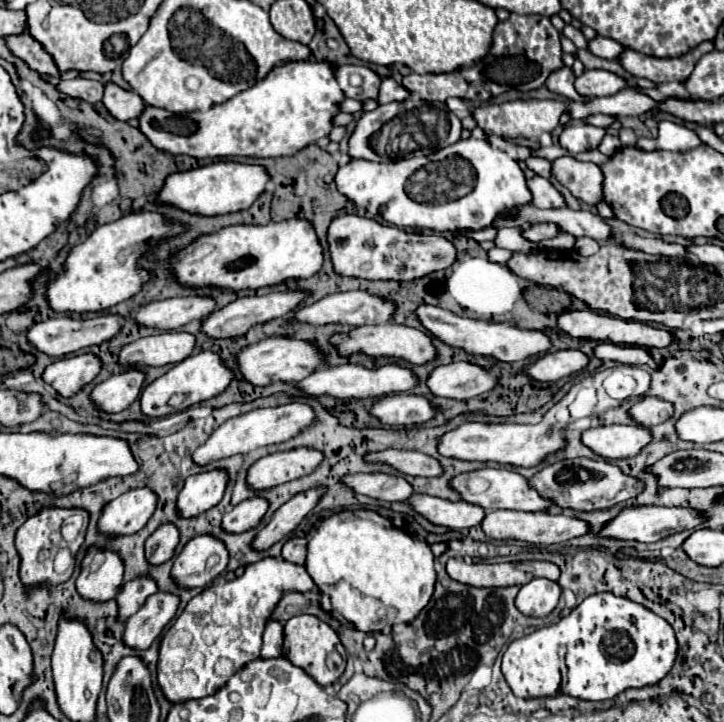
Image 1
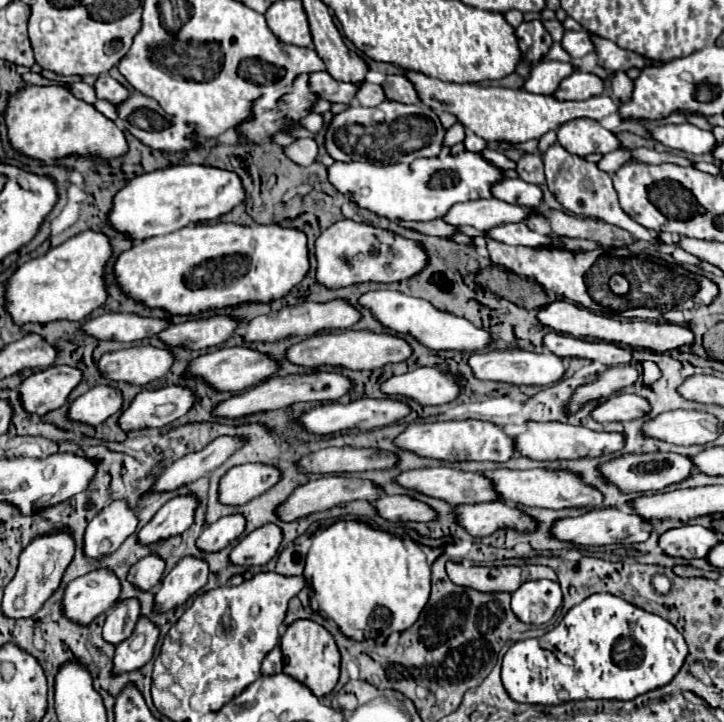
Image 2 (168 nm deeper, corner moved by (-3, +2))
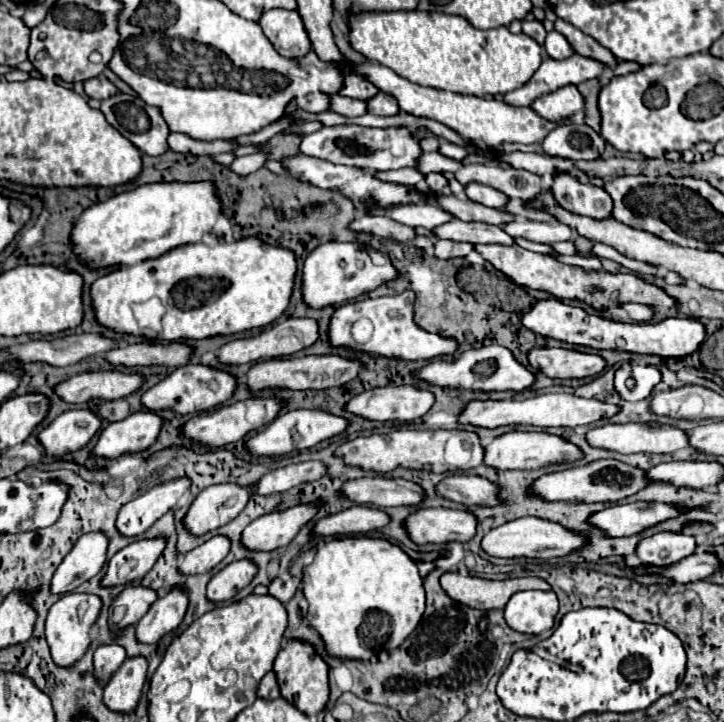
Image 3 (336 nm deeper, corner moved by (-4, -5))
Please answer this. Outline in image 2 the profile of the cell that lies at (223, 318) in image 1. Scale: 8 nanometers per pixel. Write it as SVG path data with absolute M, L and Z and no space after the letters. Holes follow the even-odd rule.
M215 315L209 319L193 319L181 325L169 325L165 331L157 333L157 339L161 339L169 349L187 347L187 349L199 351L199 349L221 345L233 335L235 329L237 329L237 323L231 317Z

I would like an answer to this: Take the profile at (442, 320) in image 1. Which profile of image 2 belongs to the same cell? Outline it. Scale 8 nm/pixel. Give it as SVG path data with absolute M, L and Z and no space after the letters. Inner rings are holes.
M369 291L363 293L359 297L359 305L369 309L373 319L377 319L383 327L399 333L399 335L411 335L415 337L421 345L425 345L427 349L435 349L435 351L479 351L483 347L487 347L491 343L491 337L485 329L477 329L471 321L455 317L453 313L447 311L439 311L435 309L429 301L419 299L419 297L411 297L399 291Z

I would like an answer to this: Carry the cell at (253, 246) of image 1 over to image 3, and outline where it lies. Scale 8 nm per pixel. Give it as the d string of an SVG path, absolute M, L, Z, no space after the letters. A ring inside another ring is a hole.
M242 238L234 242L216 242L214 246L208 246L204 242L198 244L186 244L178 246L158 258L138 262L134 266L118 266L116 270L104 274L92 284L92 302L96 310L96 318L102 326L112 328L116 332L128 332L134 336L148 336L148 338L164 338L164 340L198 340L206 336L216 334L236 334L250 328L260 328L284 314L288 308L292 290L294 290L294 278L296 278L296 256L288 248L278 248L262 242L260 238ZM158 296L162 304L166 306L162 332L154 332L148 328L140 328L132 306L146 302L148 298Z

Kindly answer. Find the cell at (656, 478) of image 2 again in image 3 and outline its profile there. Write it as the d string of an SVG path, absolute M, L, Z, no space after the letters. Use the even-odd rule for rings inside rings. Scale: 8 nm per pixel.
M596 460L586 466L568 468L562 472L546 474L534 482L534 490L544 500L566 500L566 502L620 502L642 488L650 486L652 480L646 480L646 470L634 468L620 460Z

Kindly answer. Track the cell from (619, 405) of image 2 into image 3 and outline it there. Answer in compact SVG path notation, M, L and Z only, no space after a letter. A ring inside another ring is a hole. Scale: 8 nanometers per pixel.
M542 394L536 398L528 400L486 400L486 402L468 402L466 410L460 414L462 424L474 424L474 426L484 426L484 428L496 428L504 424L526 424L526 426L580 426L580 424L592 424L602 418L612 418L620 412L620 406L602 402L602 400L592 400L592 398L580 398L574 394Z

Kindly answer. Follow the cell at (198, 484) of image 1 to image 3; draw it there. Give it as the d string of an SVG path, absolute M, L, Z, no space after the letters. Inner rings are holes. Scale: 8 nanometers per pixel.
M148 538L148 540L136 540L128 544L124 550L120 550L116 556L108 562L108 574L104 576L104 586L118 586L118 584L130 584L134 580L142 580L144 574L156 564L156 560L162 556L166 548L166 538Z

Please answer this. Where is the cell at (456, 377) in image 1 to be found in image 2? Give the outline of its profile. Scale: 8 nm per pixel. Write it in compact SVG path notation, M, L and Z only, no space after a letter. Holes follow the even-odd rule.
M419 367L405 375L395 375L381 383L381 393L403 395L421 405L443 405L453 401L461 391L455 373L441 373L435 367Z

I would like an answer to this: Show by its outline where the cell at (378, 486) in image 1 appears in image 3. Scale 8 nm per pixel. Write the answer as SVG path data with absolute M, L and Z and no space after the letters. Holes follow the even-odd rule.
M308 502L260 516L244 528L242 542L250 550L276 550L286 546L300 532L300 528L318 514L320 508L322 502Z

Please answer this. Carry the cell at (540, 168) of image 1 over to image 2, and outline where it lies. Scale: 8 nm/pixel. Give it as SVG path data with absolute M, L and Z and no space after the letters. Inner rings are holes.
M523 155L519 161L517 161L517 167L515 167L517 175L527 181L527 183L533 183L533 185L539 185L545 193L545 203L553 203L555 197L547 191L547 185L545 185L545 175L543 175L543 161L539 155Z

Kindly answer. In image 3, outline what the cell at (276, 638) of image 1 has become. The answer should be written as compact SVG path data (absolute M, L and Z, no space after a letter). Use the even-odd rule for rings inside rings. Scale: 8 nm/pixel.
M268 672L268 674L262 678L260 688L258 688L258 696L260 696L260 698L278 698L278 696L280 696L278 680L276 680L276 674L274 674L274 672Z

